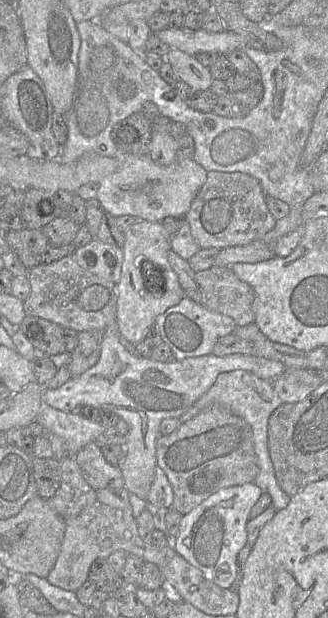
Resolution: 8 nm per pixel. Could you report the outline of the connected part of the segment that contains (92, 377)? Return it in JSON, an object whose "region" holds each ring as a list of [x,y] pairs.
{"region":[[[116,321],[104,330],[99,361],[57,389],[42,388],[42,401],[43,405],[64,412],[76,412],[80,407],[92,406],[121,417],[129,427],[125,437],[124,460],[120,466],[124,487],[146,500],[157,467],[156,440],[161,435],[159,426],[162,420],[180,418],[208,392],[223,372],[246,370],[261,379],[273,381],[285,369],[280,361],[243,354],[222,357],[208,354],[171,363],[134,356],[127,351]]]}

